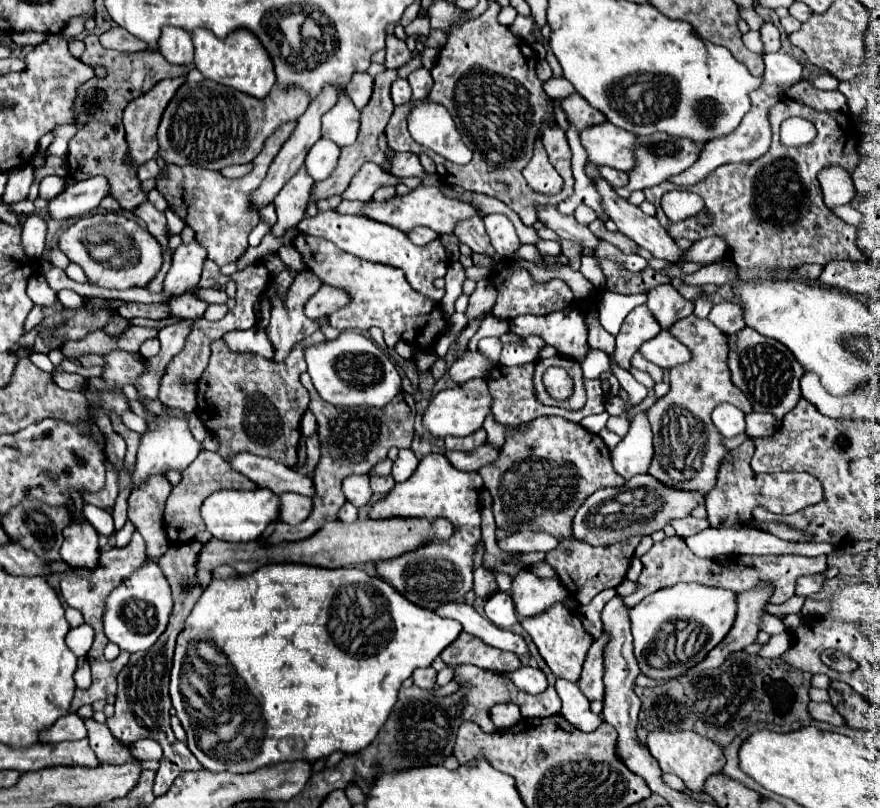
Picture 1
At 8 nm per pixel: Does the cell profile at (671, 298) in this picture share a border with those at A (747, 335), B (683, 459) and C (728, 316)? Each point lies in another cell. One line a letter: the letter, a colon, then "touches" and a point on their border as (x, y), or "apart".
A: apart
B: touches (680, 320)
C: apart

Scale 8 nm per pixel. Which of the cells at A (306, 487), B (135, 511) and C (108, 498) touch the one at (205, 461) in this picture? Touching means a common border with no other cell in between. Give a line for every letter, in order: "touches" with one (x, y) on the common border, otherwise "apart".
A: touches (242, 474)
B: touches (163, 517)
C: apart

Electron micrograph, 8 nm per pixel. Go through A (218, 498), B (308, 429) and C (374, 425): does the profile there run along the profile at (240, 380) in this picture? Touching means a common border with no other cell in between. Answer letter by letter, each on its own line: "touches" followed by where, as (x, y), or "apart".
A: apart
B: touches (300, 424)
C: touches (308, 394)

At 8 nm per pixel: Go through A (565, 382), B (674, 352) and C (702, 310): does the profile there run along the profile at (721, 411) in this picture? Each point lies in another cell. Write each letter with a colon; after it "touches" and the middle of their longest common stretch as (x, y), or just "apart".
A: apart
B: apart
C: apart

